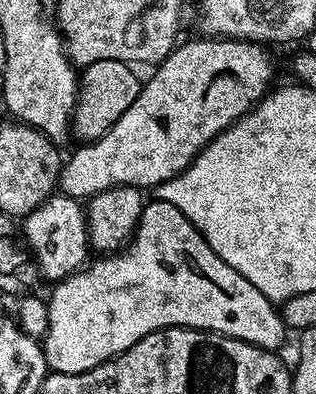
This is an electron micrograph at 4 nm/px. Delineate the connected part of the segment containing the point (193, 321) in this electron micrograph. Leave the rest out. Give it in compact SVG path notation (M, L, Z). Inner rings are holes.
M147 202L133 239L121 251L98 257L93 263L94 260L75 275L57 280L53 284L54 292L48 295L48 329L40 344L51 372L75 375L91 371L117 355L123 355L153 331L162 331L165 327L215 331L218 335L227 335L273 352L279 350L278 346L288 336L279 308L264 297L252 281L240 277L232 265L224 262L190 224L188 217L171 203Z

